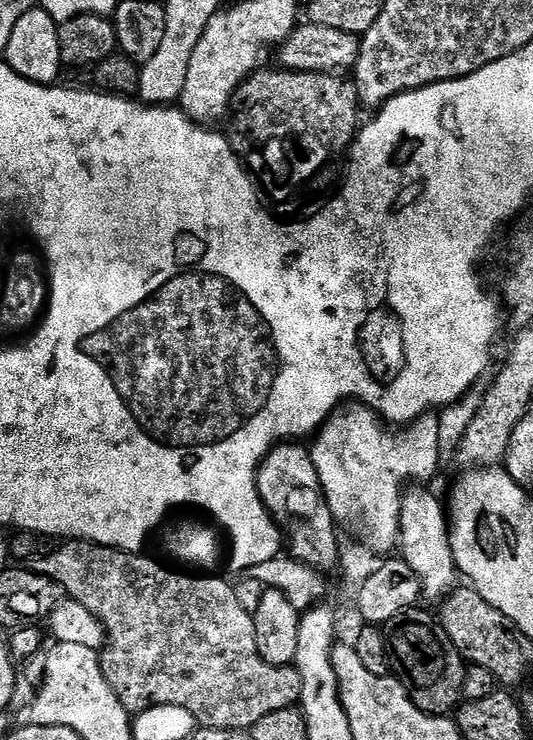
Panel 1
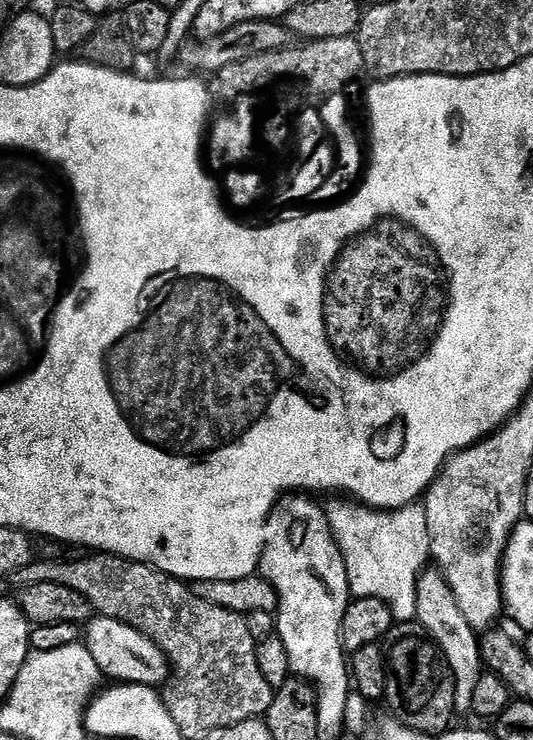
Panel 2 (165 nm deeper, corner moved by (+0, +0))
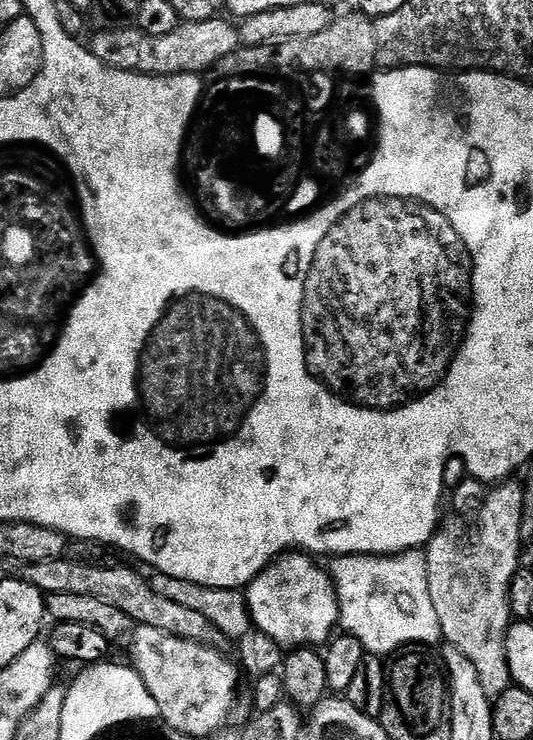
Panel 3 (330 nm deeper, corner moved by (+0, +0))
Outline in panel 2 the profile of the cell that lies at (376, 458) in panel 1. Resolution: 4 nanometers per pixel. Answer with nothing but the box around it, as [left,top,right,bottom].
[327,498,432,622]

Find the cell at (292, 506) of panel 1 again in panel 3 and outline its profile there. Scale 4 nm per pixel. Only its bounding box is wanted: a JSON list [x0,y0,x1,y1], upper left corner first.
[246,550,340,650]

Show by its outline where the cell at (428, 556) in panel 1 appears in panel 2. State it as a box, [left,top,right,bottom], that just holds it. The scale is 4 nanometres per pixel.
[416,570,482,713]

